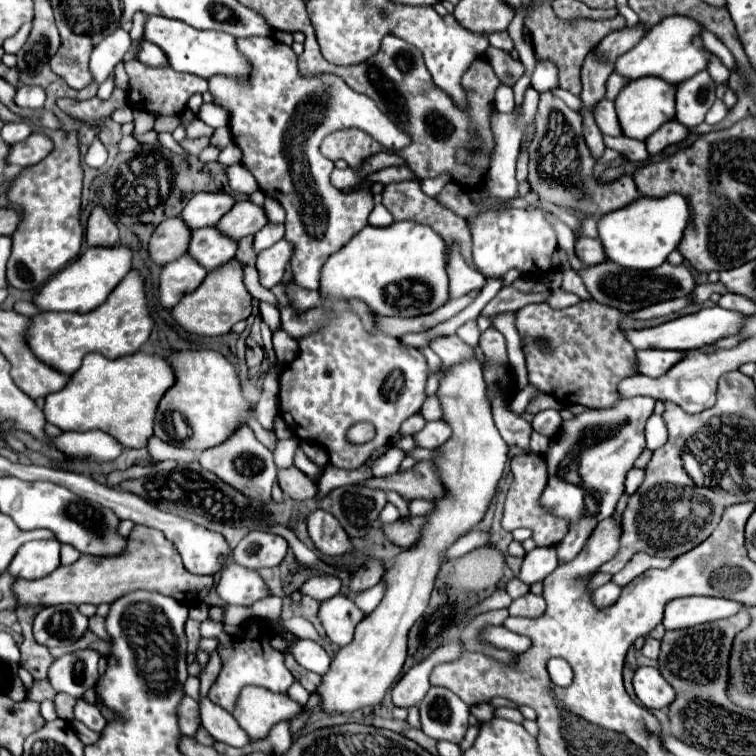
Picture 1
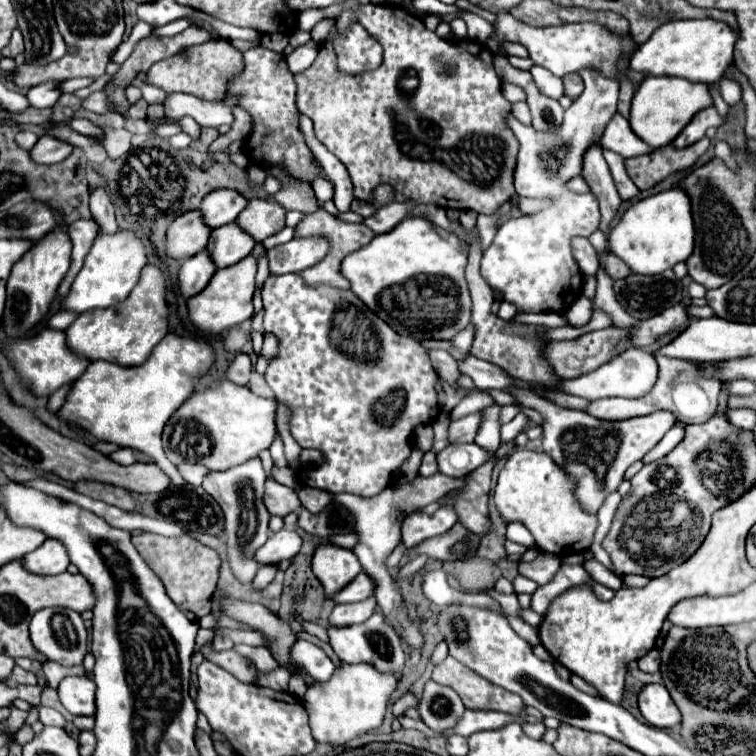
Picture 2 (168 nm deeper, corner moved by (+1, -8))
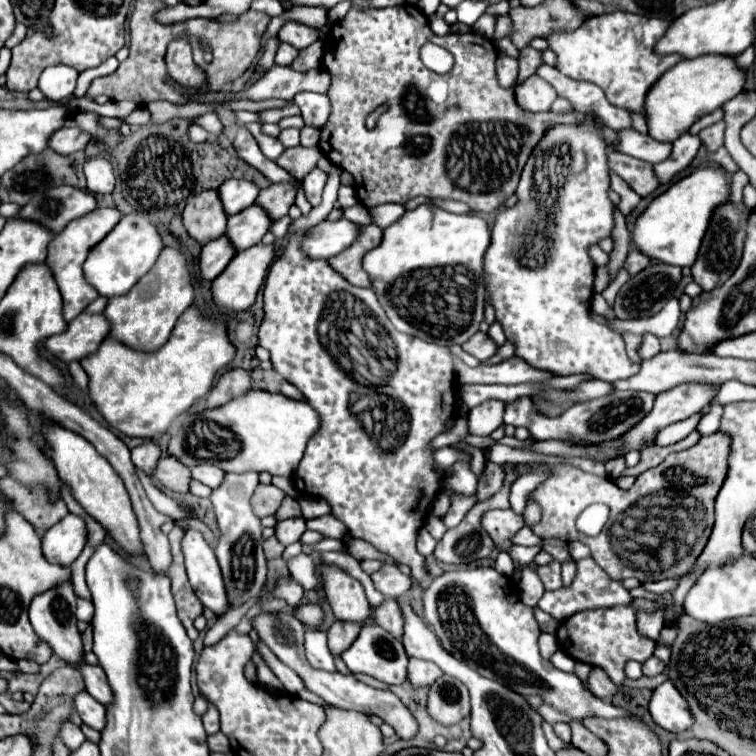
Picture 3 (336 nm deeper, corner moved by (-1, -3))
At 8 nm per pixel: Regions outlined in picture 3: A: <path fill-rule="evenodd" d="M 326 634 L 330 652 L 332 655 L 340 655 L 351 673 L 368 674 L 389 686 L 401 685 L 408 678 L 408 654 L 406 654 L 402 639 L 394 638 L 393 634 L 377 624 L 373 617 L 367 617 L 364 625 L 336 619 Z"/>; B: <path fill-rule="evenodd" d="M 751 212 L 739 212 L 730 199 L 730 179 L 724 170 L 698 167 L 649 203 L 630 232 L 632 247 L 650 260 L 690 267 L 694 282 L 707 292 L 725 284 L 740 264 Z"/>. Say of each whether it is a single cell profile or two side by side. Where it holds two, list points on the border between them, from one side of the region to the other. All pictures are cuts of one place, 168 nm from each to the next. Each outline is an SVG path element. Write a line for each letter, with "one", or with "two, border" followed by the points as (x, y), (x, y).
A: two, border (360, 625), (357, 635), (340, 654)
B: two, border (729, 199), (722, 202), (711, 213), (696, 257), (690, 267)

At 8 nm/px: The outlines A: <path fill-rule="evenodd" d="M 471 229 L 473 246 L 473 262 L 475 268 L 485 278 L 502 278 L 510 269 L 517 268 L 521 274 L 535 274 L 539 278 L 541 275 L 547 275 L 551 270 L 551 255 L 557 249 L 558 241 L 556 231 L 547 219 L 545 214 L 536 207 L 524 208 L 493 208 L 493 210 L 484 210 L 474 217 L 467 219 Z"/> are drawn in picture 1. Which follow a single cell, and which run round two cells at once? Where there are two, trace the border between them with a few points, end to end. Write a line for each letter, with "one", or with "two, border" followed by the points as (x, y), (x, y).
A: one

